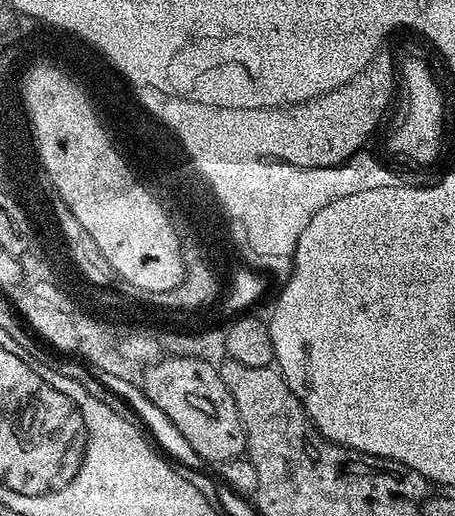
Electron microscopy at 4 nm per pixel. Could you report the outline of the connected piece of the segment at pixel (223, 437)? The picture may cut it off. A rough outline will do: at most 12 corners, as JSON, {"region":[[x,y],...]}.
{"region":[[165,356],[150,402],[201,462],[245,456],[234,395],[211,360]]}

